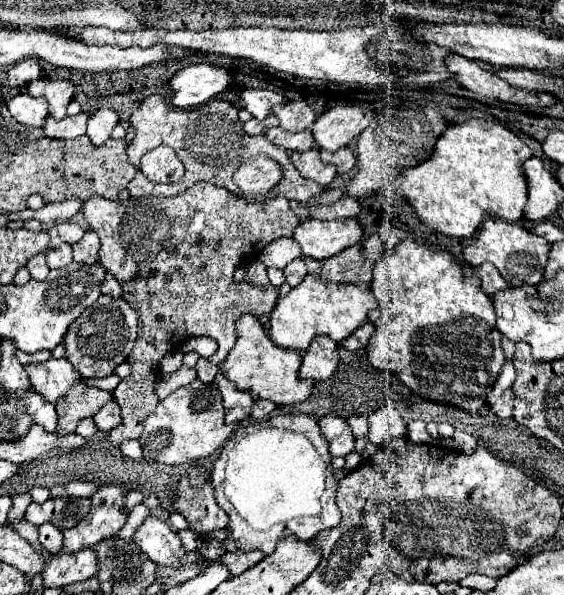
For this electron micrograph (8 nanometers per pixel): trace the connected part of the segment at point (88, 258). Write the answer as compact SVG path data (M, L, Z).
M87 230L85 236L73 244L73 258L85 264L95 264L99 260L99 236L93 230Z

